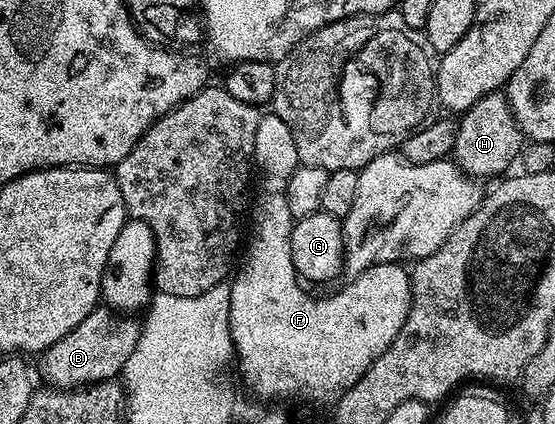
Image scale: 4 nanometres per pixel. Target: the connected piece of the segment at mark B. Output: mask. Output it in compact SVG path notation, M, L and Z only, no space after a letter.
M104 304L98 305L78 326L71 328L63 340L41 351L41 378L45 381L42 383L54 390L79 390L82 386L116 379L125 369L127 356L131 356L135 344L139 344L142 323L133 318L136 317L126 316Z

